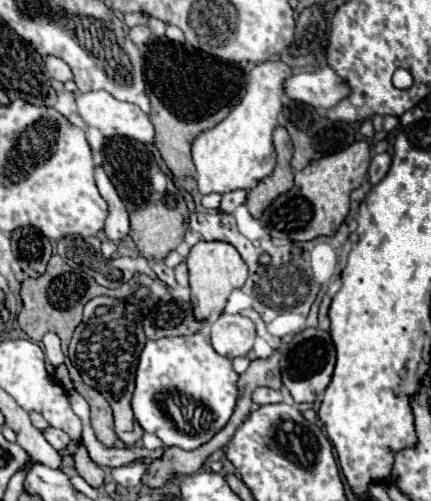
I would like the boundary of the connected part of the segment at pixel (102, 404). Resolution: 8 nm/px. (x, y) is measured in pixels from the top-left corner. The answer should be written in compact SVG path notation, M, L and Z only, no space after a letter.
M65 362L67 368L69 368L69 374L71 374L71 380L73 380L73 386L75 390L87 400L87 404L91 406L91 426L97 434L97 438L105 444L105 446L115 446L115 440L117 440L117 434L113 430L113 414L111 414L111 406L109 402L93 388L85 386L81 382L81 376L79 372L73 368L71 362Z

